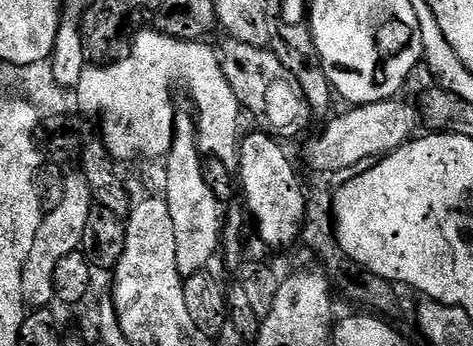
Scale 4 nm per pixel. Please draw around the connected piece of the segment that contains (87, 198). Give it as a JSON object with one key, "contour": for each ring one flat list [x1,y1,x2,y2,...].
{"contour":[[74,171,66,177,66,194,58,207,47,212,35,235,33,248,26,259,22,271,22,293,24,302,29,308,44,309,56,298,54,293,54,270,58,261,83,246,86,224,94,206,94,196,91,185,81,172]]}

